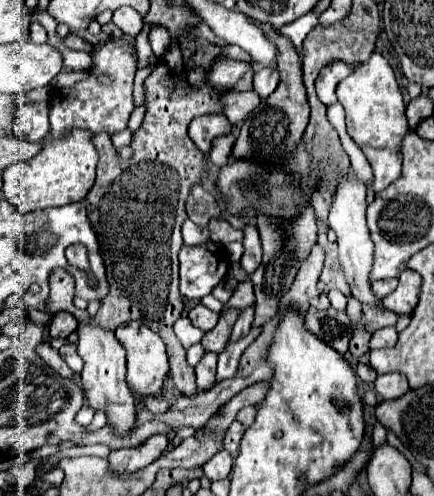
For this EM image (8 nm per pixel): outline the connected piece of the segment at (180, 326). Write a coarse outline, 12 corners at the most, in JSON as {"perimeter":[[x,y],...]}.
{"perimeter":[[188,317],[174,323],[174,333],[186,349],[202,341],[204,331]]}

